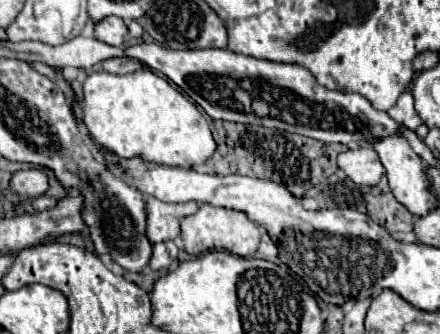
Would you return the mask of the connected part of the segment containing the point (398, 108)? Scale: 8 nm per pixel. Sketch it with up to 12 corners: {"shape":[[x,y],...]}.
{"shape":[[401,93],[387,111],[399,125],[415,131],[423,121],[413,107],[413,95]]}

